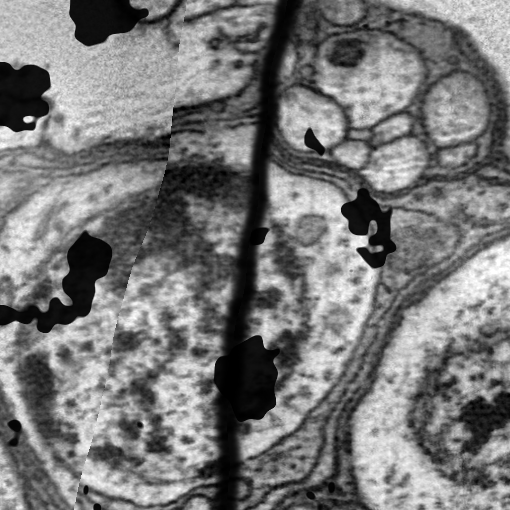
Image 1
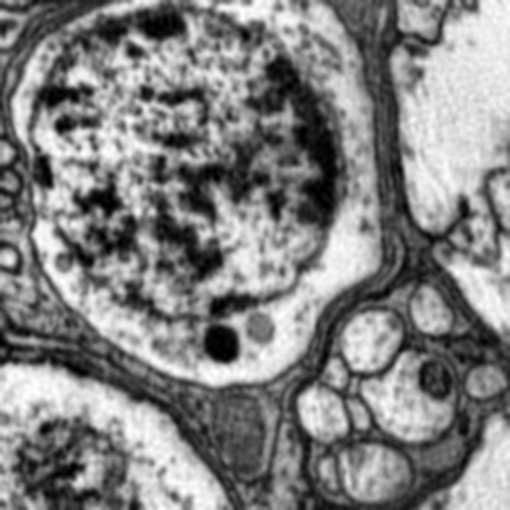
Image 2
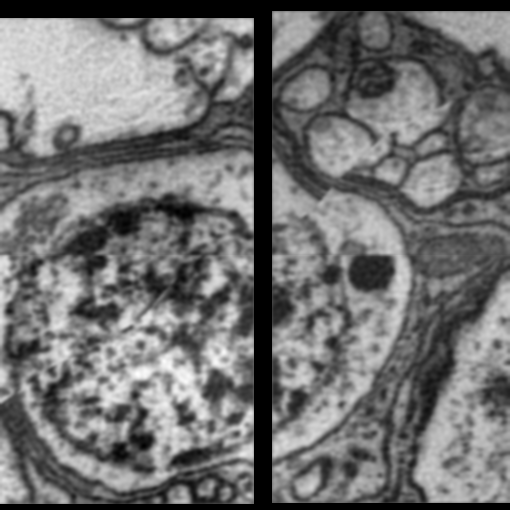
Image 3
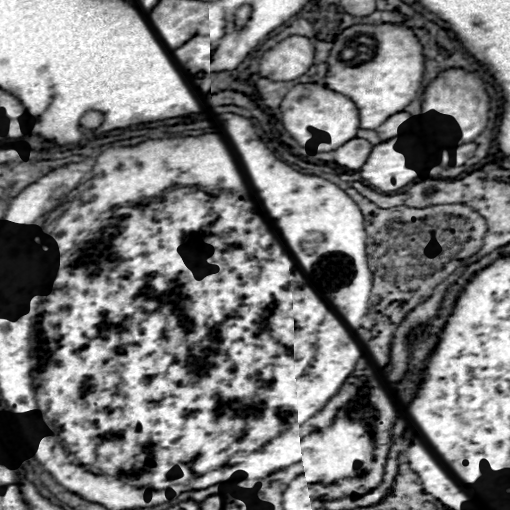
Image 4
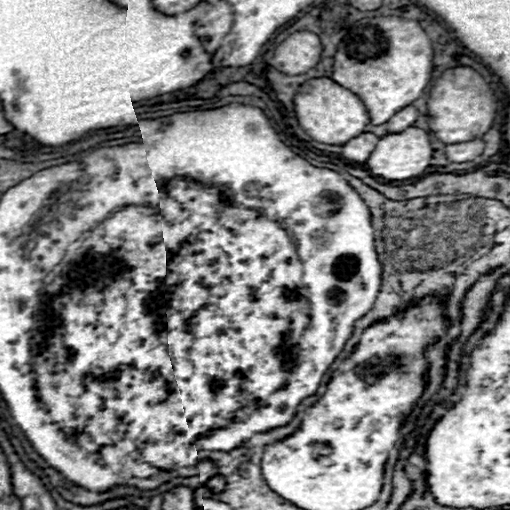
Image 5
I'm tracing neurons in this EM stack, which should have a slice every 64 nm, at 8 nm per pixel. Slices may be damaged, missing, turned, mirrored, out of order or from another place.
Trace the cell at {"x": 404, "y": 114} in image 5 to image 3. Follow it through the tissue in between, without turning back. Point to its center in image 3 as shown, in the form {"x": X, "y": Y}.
{"x": 436, "y": 143}

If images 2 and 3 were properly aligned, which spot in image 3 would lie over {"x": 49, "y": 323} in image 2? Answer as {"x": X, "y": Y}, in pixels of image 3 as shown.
{"x": 361, "y": 443}

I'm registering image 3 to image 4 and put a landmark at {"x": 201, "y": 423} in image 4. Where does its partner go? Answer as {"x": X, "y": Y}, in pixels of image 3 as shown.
{"x": 197, "y": 401}

